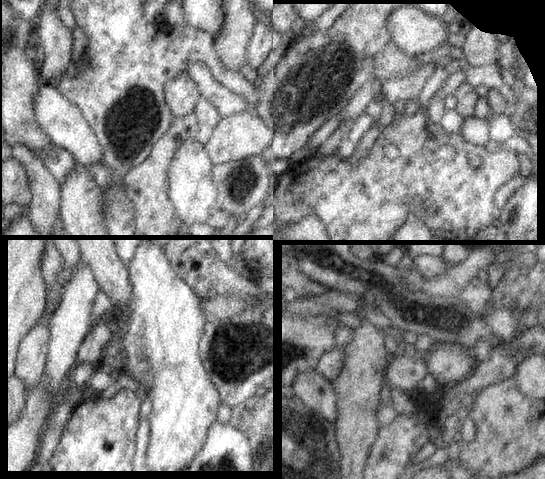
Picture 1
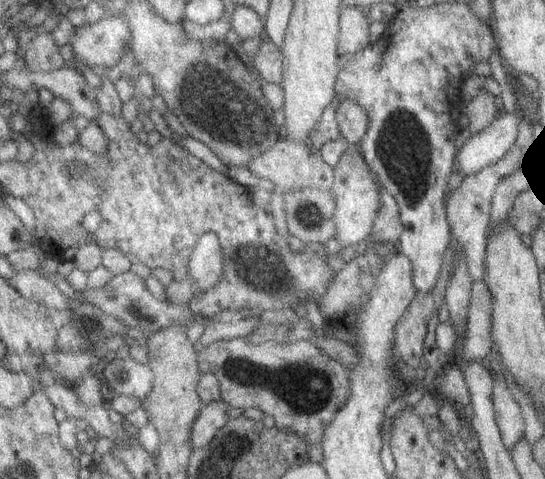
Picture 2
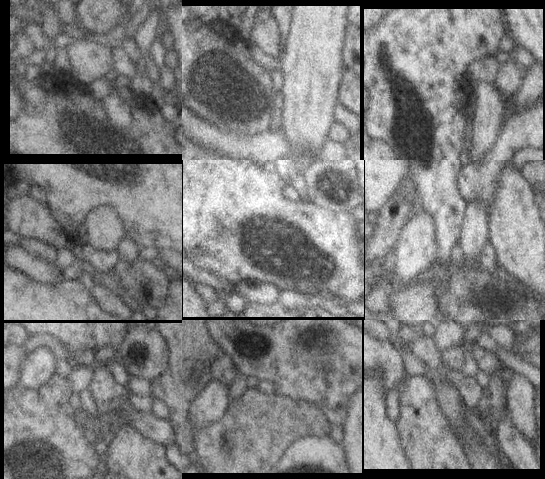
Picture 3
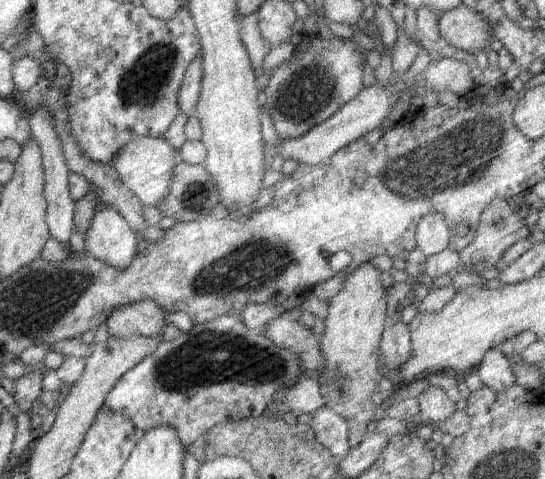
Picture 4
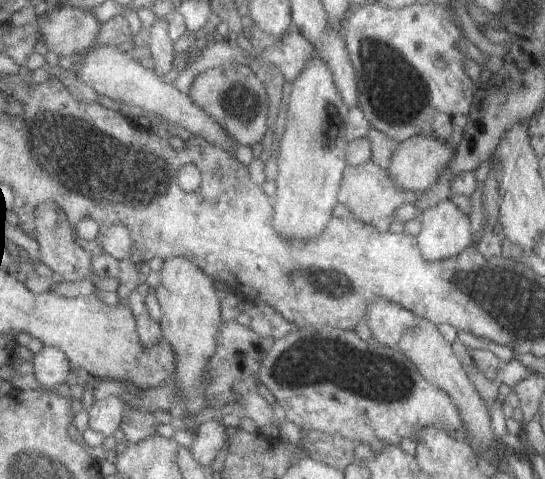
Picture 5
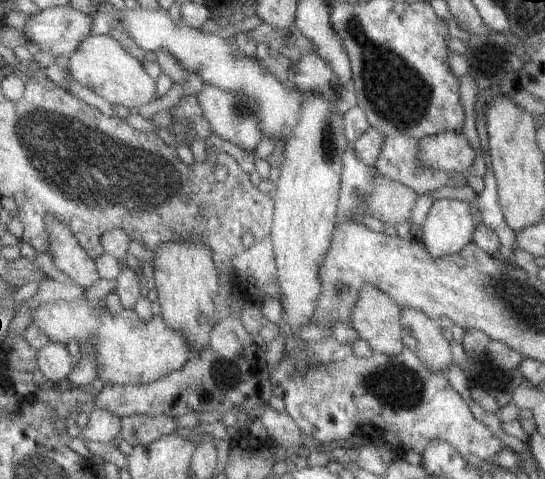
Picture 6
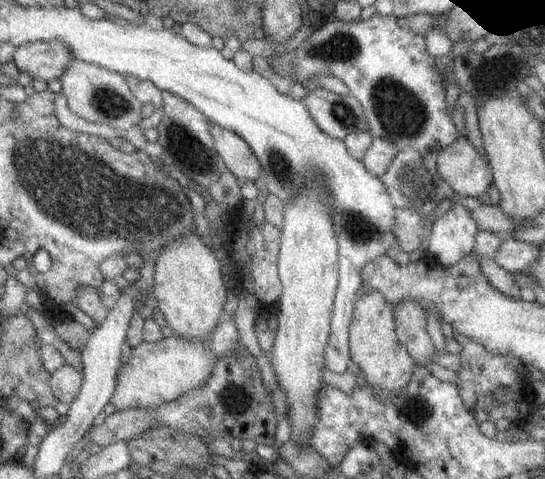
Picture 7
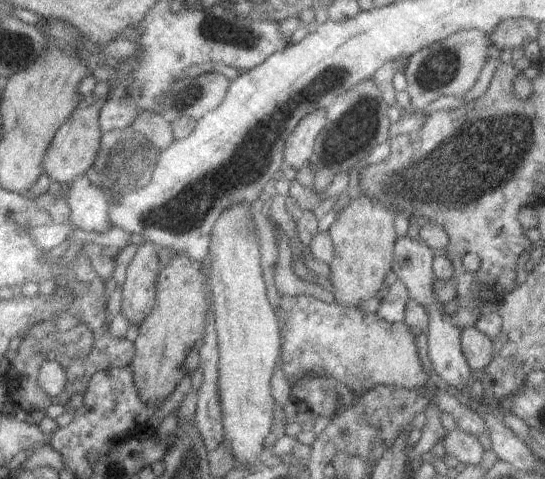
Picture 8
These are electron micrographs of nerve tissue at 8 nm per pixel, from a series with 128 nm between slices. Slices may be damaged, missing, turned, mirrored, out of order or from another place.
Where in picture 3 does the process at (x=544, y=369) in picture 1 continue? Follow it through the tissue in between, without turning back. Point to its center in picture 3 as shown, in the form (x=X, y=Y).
(x=38, y=369)

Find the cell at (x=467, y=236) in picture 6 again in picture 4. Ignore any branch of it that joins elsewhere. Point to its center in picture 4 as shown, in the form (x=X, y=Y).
(x=110, y=239)

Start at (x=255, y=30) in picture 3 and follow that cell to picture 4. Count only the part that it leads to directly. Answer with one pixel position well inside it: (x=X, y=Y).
(x=276, y=17)

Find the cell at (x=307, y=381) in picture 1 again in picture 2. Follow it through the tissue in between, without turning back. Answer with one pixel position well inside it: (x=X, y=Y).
(x=213, y=416)

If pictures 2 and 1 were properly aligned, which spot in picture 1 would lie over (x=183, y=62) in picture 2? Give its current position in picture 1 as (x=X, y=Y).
(x=343, y=47)

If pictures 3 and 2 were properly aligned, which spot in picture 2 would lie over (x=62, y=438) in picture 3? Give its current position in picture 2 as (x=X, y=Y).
(x=46, y=458)

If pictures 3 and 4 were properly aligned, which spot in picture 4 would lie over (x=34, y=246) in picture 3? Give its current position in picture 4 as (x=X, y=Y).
(x=507, y=251)

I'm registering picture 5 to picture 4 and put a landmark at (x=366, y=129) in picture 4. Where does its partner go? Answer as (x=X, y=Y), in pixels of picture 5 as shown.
(x=178, y=129)

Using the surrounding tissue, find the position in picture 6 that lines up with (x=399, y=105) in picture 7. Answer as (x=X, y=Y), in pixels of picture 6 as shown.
(x=400, y=85)

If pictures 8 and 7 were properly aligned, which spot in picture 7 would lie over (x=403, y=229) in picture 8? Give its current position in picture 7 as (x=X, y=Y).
(x=144, y=255)

